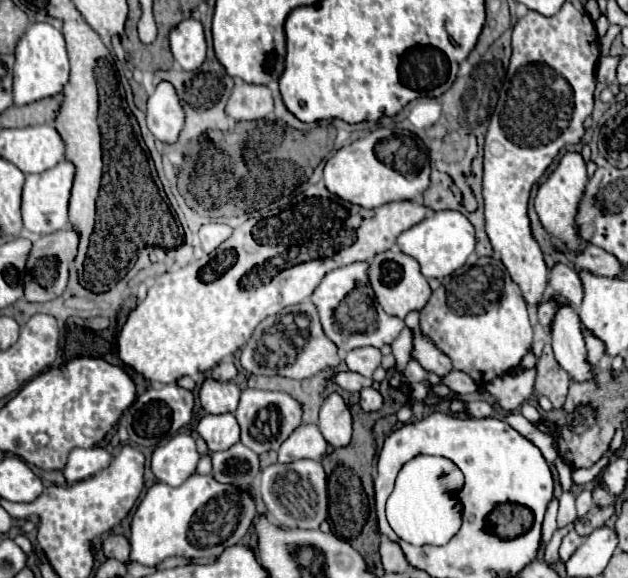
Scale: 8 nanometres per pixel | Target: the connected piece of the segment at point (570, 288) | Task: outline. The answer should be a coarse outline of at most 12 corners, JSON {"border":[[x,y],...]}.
{"border":[[554,265],[548,287],[580,307],[584,289],[574,267]]}

